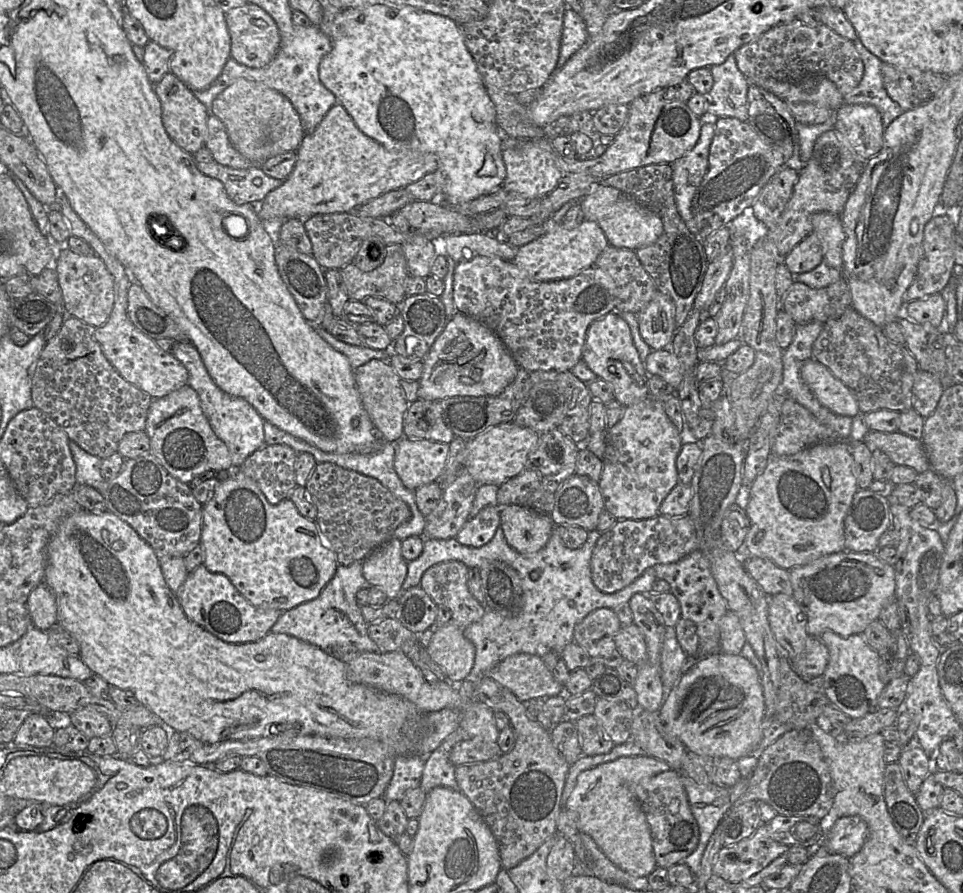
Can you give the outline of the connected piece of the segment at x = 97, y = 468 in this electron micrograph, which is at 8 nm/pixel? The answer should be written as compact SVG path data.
M71 440L69 448L76 465L75 477L78 485L86 485L98 491L104 491L107 481L101 474L102 459L86 452Z

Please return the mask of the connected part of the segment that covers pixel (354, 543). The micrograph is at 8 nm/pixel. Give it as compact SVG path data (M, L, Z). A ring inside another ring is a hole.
M332 463L317 464L305 487L317 510L314 521L335 552L339 565L348 566L355 561L363 561L374 550L393 538L396 528L411 518L411 511L407 504L395 497L378 480Z

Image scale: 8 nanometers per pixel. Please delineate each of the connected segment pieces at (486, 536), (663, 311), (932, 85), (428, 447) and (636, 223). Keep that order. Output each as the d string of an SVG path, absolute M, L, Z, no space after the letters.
M487 506L470 518L455 536L465 546L482 547L492 540L500 526L500 507Z
M657 292L648 305L638 313L639 330L652 350L669 348L677 331L675 305L671 298Z
M882 62L882 77L887 94L903 111L928 103L942 88L946 76L918 68L899 69Z
M402 437L396 443L394 468L403 485L414 491L416 488L436 482L445 469L449 454L449 444L426 439L411 440Z
M601 183L579 200L584 218L596 222L610 245L636 251L654 243L663 232L661 219L620 190Z

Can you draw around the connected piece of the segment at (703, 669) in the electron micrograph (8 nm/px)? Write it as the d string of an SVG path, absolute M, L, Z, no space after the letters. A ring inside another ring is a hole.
M719 651L692 663L679 682L668 691L659 710L664 726L689 750L715 759L727 757L738 760L757 753L762 739L765 702L760 674L756 667L741 654Z

